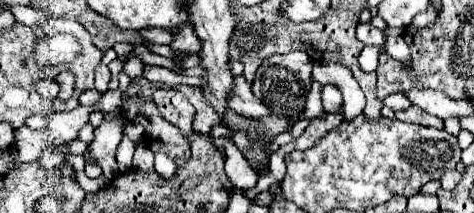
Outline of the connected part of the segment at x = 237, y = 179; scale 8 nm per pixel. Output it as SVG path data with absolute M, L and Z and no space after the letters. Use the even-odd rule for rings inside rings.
M227 139L227 141L229 141L229 143L227 143L227 147L223 147L223 149L225 149L225 153L227 153L227 163L225 163L225 167L227 167L227 169L231 167L231 183L233 183L235 187L241 187L241 189L255 189L259 175L249 167L249 163L245 161L245 157L243 157L241 151L237 149L237 145L235 145L231 139Z

